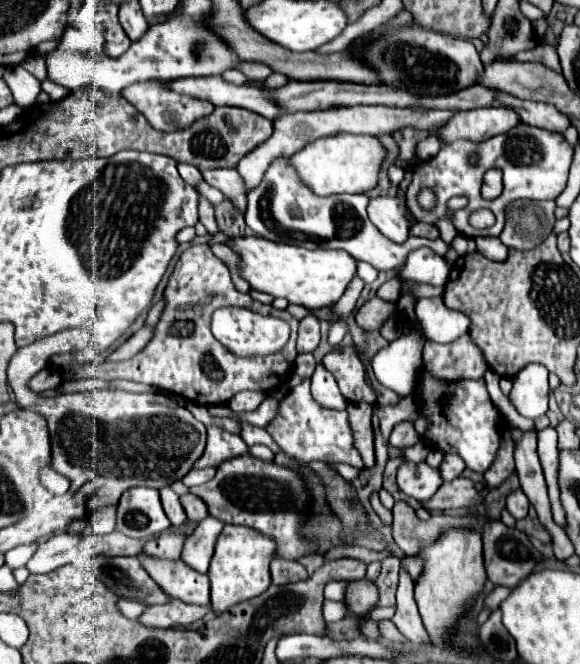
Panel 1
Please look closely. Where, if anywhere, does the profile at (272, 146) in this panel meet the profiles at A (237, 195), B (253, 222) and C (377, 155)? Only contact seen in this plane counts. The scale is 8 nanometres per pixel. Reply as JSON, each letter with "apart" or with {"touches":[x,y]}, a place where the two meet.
{"A":{"touches":[242,179]},"B":{"touches":[267,167]},"C":{"touches":[333,135]}}

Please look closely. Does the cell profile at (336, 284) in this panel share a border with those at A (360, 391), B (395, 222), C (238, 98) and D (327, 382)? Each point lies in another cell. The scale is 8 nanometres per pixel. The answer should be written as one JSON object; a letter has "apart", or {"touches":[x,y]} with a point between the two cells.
{"A":"apart","B":"apart","C":"apart","D":"apart"}

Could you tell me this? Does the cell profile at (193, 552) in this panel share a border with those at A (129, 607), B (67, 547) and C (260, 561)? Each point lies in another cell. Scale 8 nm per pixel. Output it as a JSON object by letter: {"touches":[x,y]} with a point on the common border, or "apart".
{"A":"apart","B":"apart","C":{"touches":[213,548]}}

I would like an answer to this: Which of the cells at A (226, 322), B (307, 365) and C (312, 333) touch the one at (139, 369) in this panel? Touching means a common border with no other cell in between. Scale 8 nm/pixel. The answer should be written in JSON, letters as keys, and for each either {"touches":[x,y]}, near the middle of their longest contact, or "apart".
{"A":{"touches":[255,312]},"B":{"touches":[294,362]},"C":{"touches":[296,338]}}

